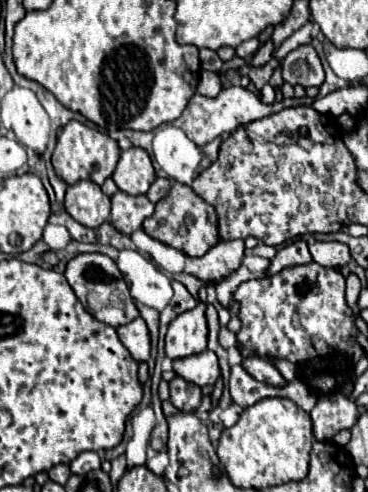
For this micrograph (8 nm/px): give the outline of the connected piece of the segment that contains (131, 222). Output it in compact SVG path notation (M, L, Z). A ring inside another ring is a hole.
M115 192L111 198L111 224L131 236L133 232L141 230L145 218L153 214L155 206L147 200L147 196L129 196L125 192Z

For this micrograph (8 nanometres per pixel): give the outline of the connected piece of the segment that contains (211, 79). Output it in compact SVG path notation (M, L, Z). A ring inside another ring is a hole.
M203 72L199 86L197 86L197 94L205 96L205 98L215 98L221 92L221 82L219 82L219 74L215 72Z

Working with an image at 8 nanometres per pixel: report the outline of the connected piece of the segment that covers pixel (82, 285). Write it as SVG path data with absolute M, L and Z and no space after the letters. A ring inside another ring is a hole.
M77 254L73 260L67 262L65 278L69 286L75 290L77 298L85 306L87 312L91 312L97 320L109 324L109 326L123 326L139 318L139 310L129 296L129 286L125 282L125 276L119 272L115 260L111 260L105 254ZM91 296L91 300L87 300Z

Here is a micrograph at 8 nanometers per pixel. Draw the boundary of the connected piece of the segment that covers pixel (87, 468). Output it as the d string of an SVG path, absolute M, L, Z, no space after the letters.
M81 452L73 462L71 462L71 472L77 476L85 476L93 470L101 468L101 458L97 452Z

